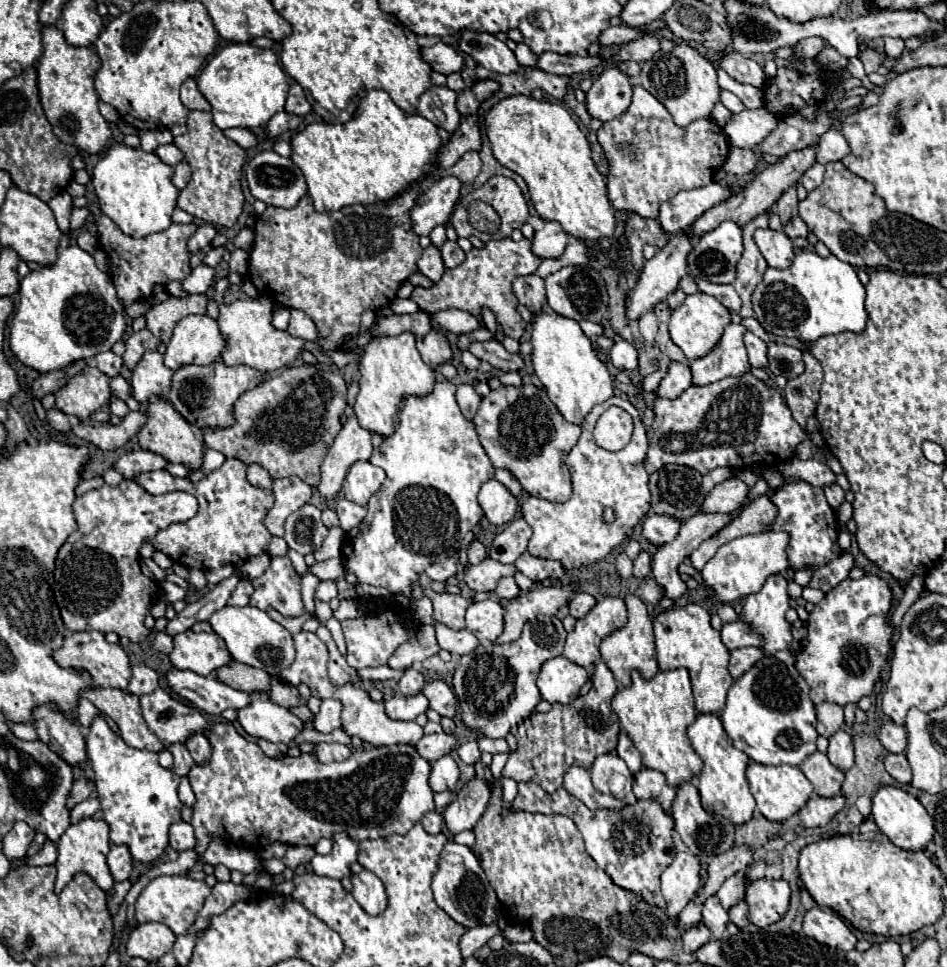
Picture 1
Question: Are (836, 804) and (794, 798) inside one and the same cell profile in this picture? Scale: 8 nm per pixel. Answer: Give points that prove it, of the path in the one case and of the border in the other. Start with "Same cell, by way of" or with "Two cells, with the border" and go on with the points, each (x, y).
Two cells, with the border (784, 824), (815, 796)

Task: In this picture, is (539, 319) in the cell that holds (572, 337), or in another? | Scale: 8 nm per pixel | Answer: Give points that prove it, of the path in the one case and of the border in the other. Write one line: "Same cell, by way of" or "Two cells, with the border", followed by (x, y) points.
Same cell, by way of (556, 326)

